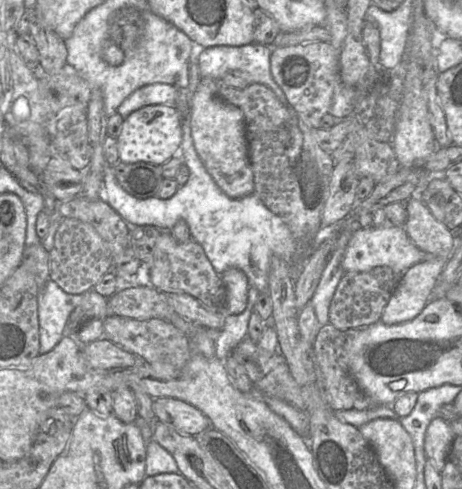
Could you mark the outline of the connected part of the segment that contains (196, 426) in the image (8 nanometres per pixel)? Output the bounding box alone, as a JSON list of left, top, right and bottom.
[153,398,211,436]

